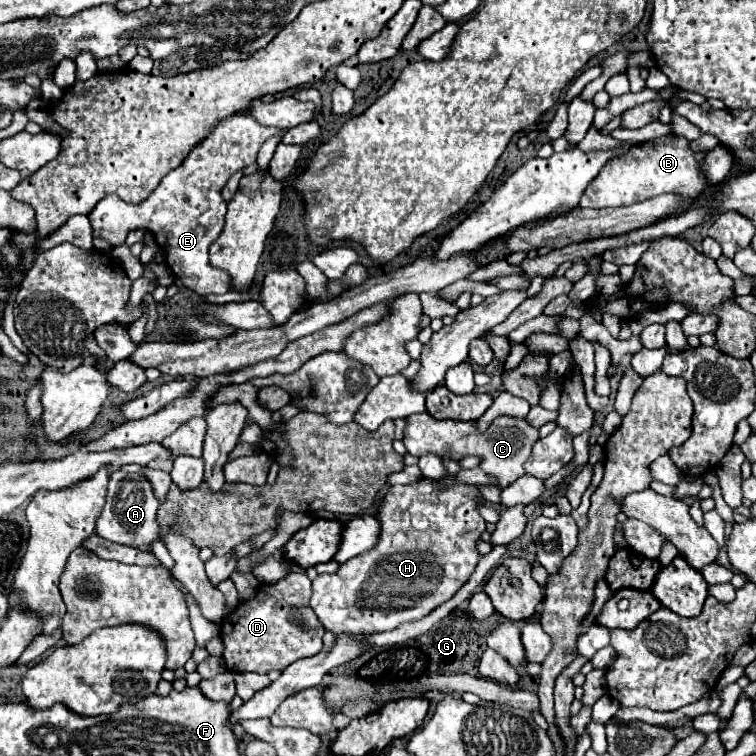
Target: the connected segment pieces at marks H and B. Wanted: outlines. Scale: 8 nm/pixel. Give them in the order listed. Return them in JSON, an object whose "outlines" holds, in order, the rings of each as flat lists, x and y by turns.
{"outlines":[[[422,477,412,485,392,485,376,513,380,523,378,545,374,545,368,553,342,563,336,573,318,575,312,581,310,607,322,621,324,629,334,635,382,633,396,629,406,621,422,619,440,603,448,601,470,579,482,557,476,549,480,535,486,531,486,521,478,513,480,505,484,505,480,489,466,483,440,487,438,479]],[[664,135,660,139,634,145,630,153,616,157,614,161,610,161,610,165,606,165,606,169,602,169,602,173,598,173,598,177,582,195,580,207,626,207,664,193,698,197,708,187,708,181,700,171,704,155,706,153,694,153,688,147,688,141,678,135]]]}

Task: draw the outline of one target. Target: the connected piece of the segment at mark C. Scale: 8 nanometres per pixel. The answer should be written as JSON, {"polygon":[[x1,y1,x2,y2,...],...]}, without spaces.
{"polygon":[[416,413,414,417,406,417,406,429,404,429,404,445,408,453,420,457,422,453,452,453,456,459,466,455,478,455,482,457,480,467,498,479,500,489,508,487,512,481,516,481,520,475,524,475,524,461,530,457,530,451,534,443,538,441,538,429,530,427,524,419,514,417,498,417,486,433,478,433,474,421,452,421,452,419,434,419,430,413]]}

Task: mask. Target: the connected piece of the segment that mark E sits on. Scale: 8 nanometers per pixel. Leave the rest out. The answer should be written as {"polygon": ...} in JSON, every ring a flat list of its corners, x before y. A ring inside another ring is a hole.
{"polygon":[[238,113,238,115,232,115,228,117,226,121,222,121,214,133,210,137,206,137,206,141,202,141,188,157,186,161,176,167,174,171,170,171,162,181,160,185,154,189,154,193,138,203,138,205,132,205,132,203,126,203,122,201,120,197,116,195,108,195,104,197,94,209,92,213,88,215,90,219,90,225,94,229,94,237,102,237,106,239,108,243,112,243,112,247,124,243,128,231,132,229,148,229,152,235,154,235,154,241,158,243,158,247,166,253,166,265,170,267,170,271,188,287,192,289,194,293,198,295,222,295,222,293,228,293,230,291,230,273,226,273,224,269,218,269,218,267,212,267,210,261,208,261,208,247,212,245,212,241,220,235,222,227,224,227,224,215,226,215,226,201,222,199,222,187,226,185,226,181,240,169,244,169,246,165,254,163,256,161,256,153,258,149,262,147,262,143,276,135,278,131,274,131,274,127,260,127,258,121,254,121,254,117,250,117,250,113]]}

